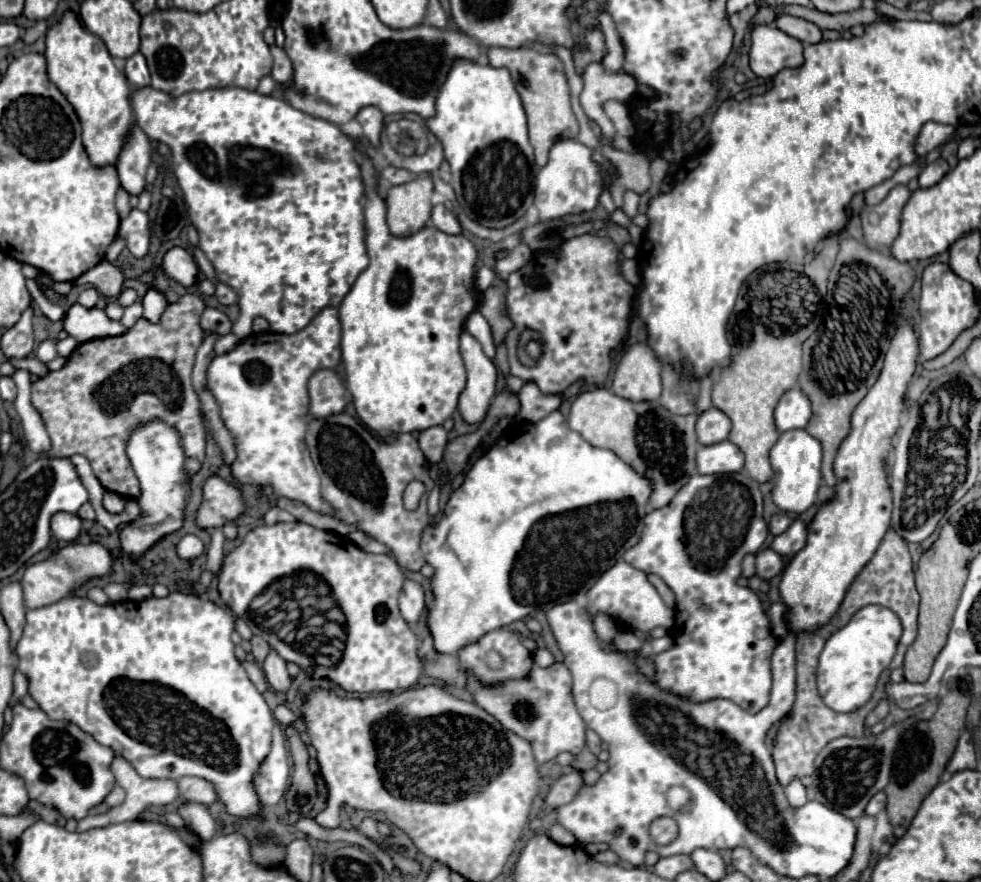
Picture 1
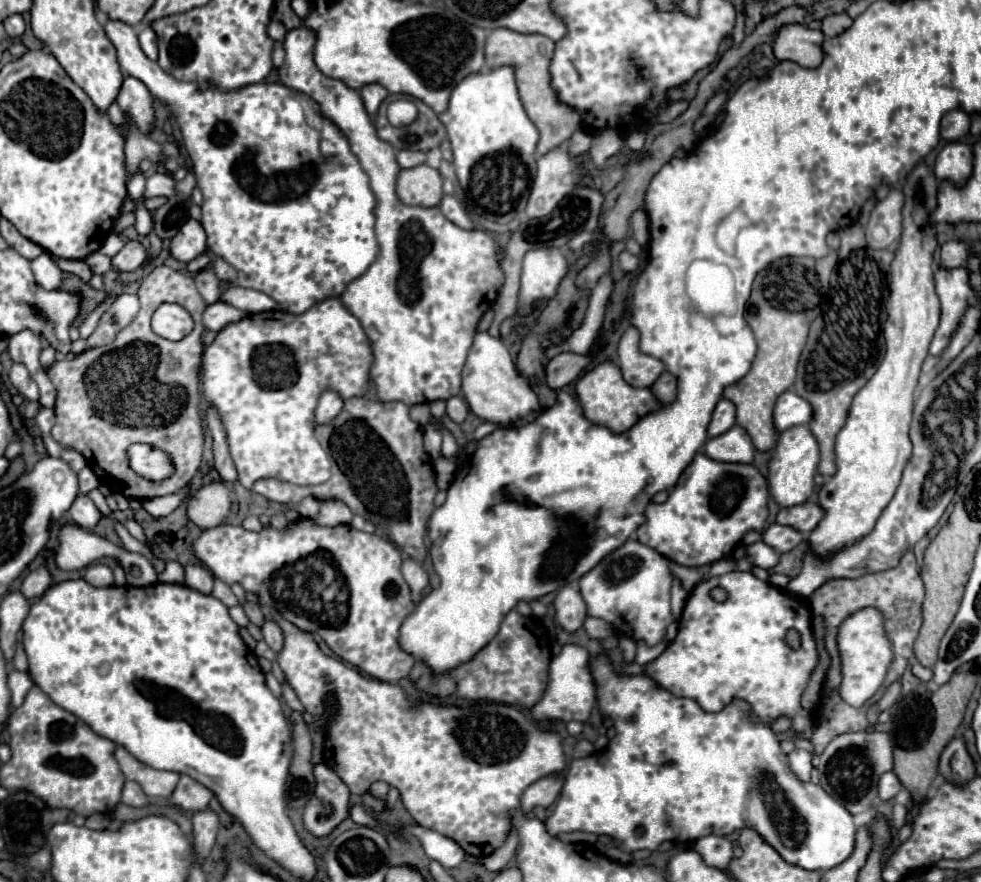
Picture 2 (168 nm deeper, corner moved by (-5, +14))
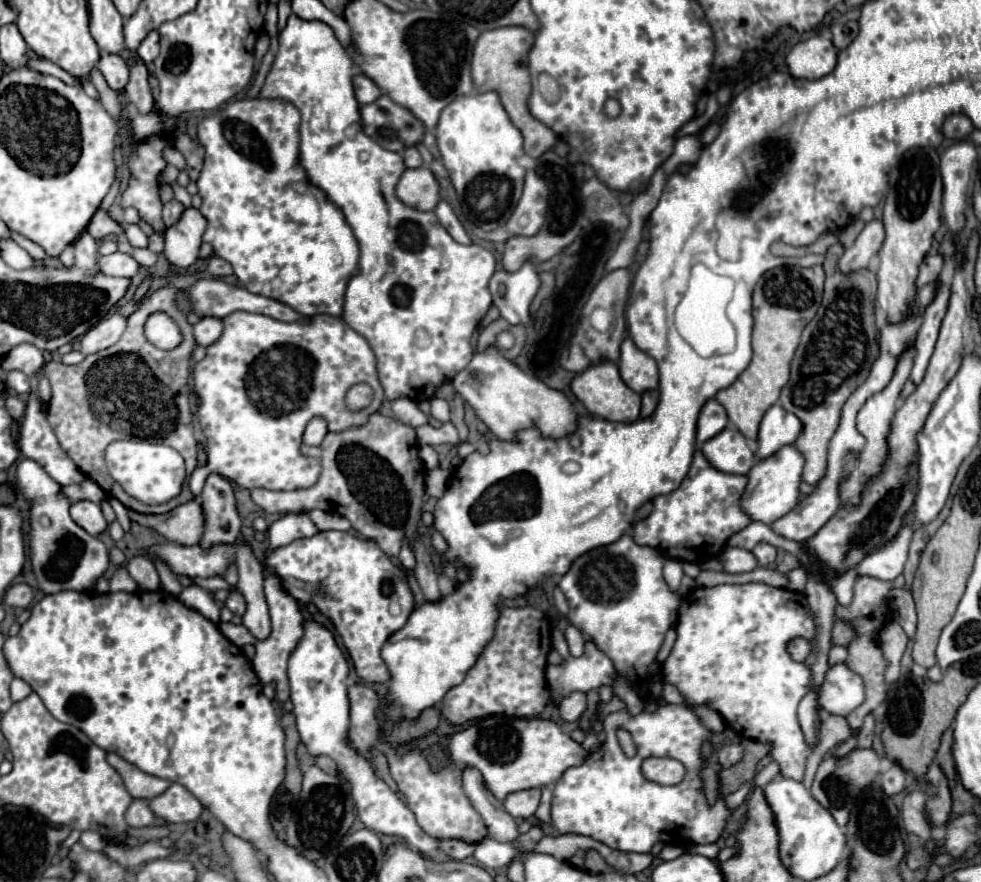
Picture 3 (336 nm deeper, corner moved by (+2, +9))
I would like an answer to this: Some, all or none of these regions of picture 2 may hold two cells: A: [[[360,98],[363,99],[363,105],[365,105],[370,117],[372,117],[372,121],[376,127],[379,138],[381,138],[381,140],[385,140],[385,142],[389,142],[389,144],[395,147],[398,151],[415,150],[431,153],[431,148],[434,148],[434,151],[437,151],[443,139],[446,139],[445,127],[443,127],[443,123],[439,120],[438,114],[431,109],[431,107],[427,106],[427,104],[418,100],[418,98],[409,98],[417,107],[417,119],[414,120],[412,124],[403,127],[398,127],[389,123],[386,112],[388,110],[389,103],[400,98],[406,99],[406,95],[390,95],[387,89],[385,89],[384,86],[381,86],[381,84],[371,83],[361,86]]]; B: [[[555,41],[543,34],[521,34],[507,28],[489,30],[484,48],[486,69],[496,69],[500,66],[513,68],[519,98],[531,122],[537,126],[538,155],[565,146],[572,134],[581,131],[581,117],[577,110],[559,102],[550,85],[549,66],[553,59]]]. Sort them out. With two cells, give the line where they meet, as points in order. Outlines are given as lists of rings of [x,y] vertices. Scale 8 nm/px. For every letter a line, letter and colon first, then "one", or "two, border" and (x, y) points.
A: two, border (389, 94), (379, 105), (373, 117)
B: one

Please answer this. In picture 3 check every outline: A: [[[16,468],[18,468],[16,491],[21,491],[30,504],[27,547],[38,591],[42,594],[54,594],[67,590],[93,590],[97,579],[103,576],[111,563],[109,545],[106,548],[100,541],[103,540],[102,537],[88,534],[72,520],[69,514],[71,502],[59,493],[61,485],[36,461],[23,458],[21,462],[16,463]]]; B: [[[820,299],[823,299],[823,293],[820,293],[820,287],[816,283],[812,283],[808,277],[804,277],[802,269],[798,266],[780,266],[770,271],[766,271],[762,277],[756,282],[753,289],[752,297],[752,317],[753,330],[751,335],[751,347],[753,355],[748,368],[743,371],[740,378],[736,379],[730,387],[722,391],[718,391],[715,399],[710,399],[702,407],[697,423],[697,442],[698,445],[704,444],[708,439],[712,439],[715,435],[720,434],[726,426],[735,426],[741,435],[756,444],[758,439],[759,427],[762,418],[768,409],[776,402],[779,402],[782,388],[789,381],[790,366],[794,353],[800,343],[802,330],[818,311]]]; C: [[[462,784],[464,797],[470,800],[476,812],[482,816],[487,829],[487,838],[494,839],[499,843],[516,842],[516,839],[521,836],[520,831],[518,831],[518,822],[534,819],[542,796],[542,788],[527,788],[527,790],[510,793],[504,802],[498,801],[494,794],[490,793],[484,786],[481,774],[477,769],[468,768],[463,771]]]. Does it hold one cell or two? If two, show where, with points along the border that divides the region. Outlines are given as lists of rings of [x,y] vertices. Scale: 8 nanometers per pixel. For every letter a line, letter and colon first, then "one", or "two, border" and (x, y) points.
A: one
B: two, border (715, 399), (725, 411), (730, 424)
C: two, border (503, 802), (503, 806), (518, 821)

